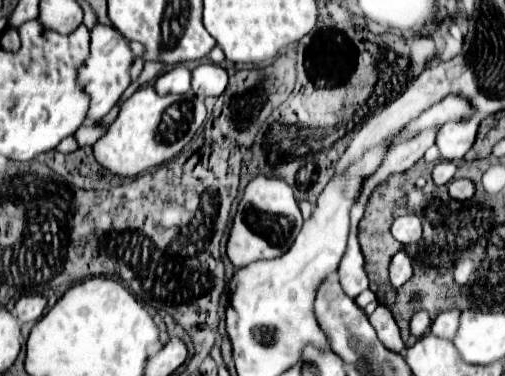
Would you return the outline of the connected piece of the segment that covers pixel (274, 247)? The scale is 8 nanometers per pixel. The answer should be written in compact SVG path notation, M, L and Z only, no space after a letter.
M255 176L243 192L243 198L237 206L237 214L231 224L231 234L227 240L227 258L235 268L243 268L255 260L277 258L293 244L299 234L303 220L299 204L293 196L291 186L279 178Z

